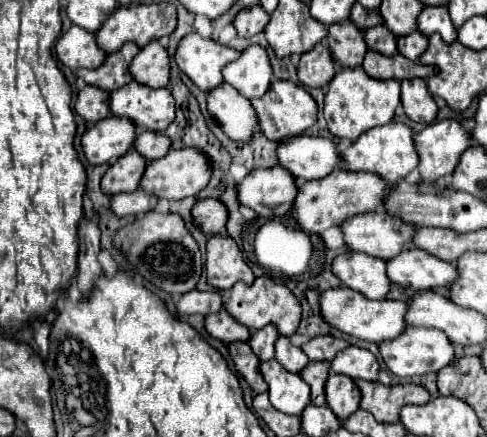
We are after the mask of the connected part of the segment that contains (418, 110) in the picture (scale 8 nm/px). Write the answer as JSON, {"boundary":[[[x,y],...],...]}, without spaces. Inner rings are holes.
{"boundary":[[[423,78],[401,80],[401,104],[409,120],[425,122],[425,124],[431,124],[439,110]]]}

